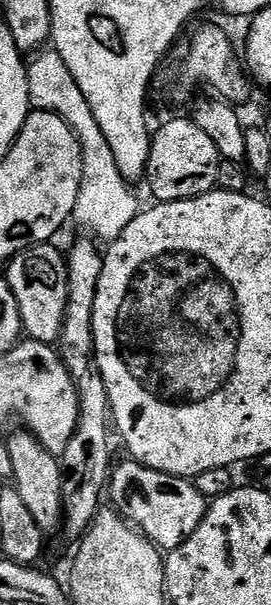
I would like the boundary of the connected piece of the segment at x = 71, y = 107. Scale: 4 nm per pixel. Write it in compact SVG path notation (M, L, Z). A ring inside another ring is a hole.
M41 51L28 62L29 71L29 103L34 110L42 109L48 113L59 115L73 128L73 134L81 144L83 159L83 175L79 187L79 199L75 199L72 220L82 225L98 242L111 243L131 227L137 218L139 206L133 194L134 186L119 171L119 163L115 163L115 155L103 135L95 115L91 115L91 107L87 99L83 99L83 91L79 91L79 83L75 83L75 75L63 63L56 51Z

